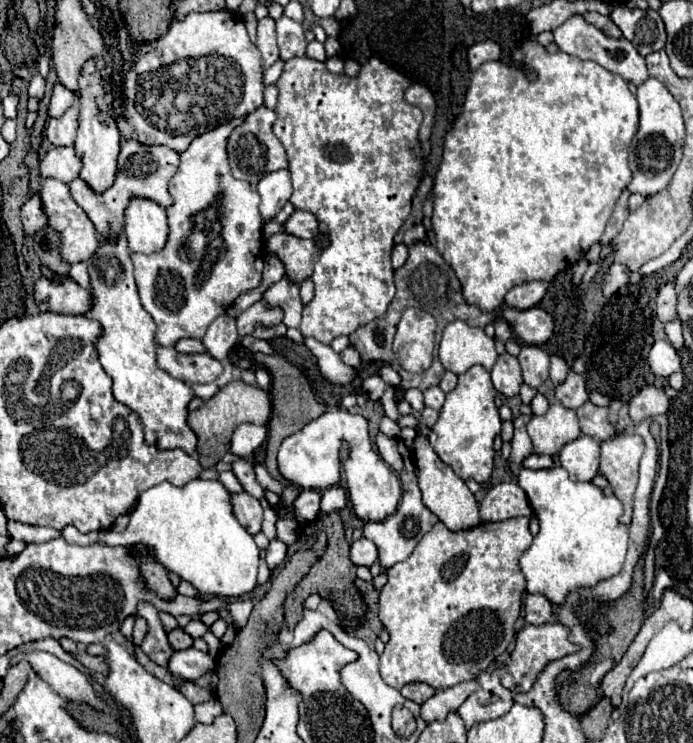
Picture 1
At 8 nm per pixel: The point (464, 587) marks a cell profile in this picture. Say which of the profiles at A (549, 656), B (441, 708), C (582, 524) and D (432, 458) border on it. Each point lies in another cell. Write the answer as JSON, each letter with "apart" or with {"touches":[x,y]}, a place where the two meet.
{"A":{"touches":[514,639]},"B":{"touches":[454,685]},"C":{"touches":[519,564]},"D":{"touches":[460,529]}}

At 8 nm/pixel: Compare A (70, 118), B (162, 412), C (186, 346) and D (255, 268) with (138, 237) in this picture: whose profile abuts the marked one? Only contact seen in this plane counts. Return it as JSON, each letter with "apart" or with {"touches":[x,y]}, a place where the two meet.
{"A":"apart","B":{"touches":[127,243]},"C":"apart","D":{"touches":[165,242]}}

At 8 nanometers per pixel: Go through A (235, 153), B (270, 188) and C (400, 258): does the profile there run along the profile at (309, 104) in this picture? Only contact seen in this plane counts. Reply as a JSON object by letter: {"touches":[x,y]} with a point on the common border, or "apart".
{"A":{"touches":[279,139]},"B":{"touches":[291,184]},"C":{"touches":[391,258]}}

